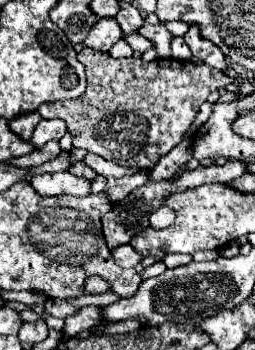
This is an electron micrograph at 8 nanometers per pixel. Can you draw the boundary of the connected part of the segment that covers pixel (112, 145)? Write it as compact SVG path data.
M84 48L78 52L78 60L86 66L86 92L76 100L56 100L44 102L38 112L42 118L62 118L68 124L68 132L74 136L74 148L82 148L86 152L98 154L106 160L112 160L126 168L154 168L156 162L166 156L176 144L180 144L186 130L198 116L200 106L208 100L212 90L220 90L236 80L226 76L220 70L214 70L206 64L196 64L190 60L152 60L144 62L140 58L122 58L116 60L108 52L100 52L94 48Z

